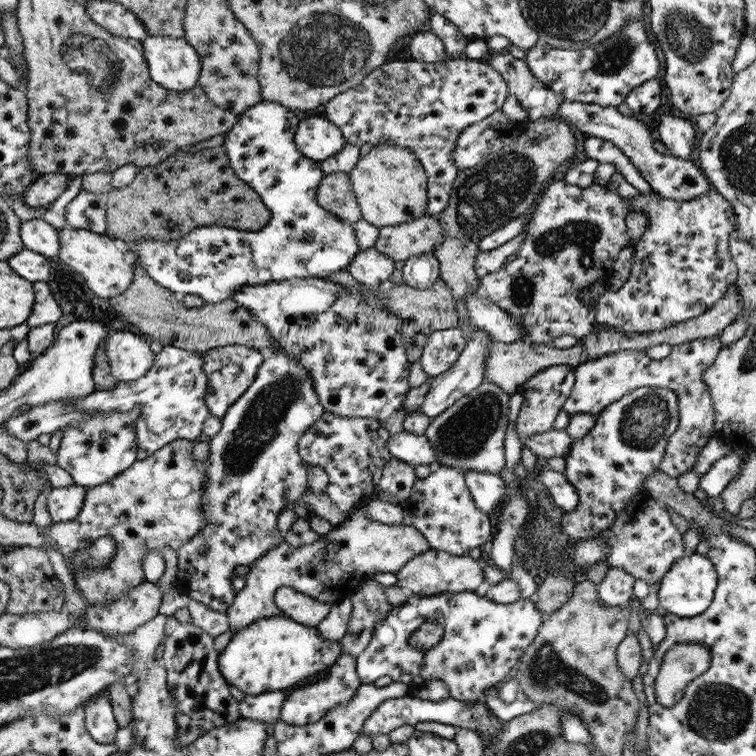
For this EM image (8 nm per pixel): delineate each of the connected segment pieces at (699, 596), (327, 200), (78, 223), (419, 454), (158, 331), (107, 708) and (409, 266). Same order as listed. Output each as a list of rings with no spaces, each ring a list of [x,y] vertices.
[[[696,552],[684,554],[662,577],[658,592],[660,611],[680,618],[692,618],[702,614],[713,601],[717,582],[717,571],[706,556]]]
[[[338,171],[326,174],[317,190],[317,202],[347,225],[363,219],[349,173]]]
[[[80,190],[65,211],[66,226],[73,230],[90,230],[104,235],[108,230],[106,195]]]
[[[402,430],[386,440],[386,449],[391,460],[402,461],[414,468],[416,466],[438,468],[438,462],[425,435],[411,434]]]
[[[131,261],[134,266],[133,284],[125,293],[110,298],[110,304],[126,316],[126,320],[138,326],[144,336],[159,340],[164,347],[183,347],[189,351],[204,353],[206,350],[240,344],[258,349],[264,361],[278,351],[278,341],[270,335],[268,327],[254,317],[250,309],[226,299],[200,308],[188,308],[180,297],[150,278],[149,272],[140,262]]]
[[[108,695],[90,701],[85,715],[89,733],[95,740],[103,745],[115,744],[114,739],[119,728]]]
[[[432,252],[414,255],[402,267],[404,283],[414,288],[428,288],[440,280],[439,262]]]

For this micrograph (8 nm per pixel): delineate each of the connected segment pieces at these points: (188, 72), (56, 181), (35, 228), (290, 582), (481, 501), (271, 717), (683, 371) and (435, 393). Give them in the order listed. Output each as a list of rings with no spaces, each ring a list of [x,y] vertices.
[[[148,35],[143,42],[153,82],[167,90],[192,90],[200,81],[201,56],[185,37]]]
[[[46,173],[38,177],[38,181],[29,187],[22,198],[24,204],[37,210],[47,208],[66,190],[68,178],[66,174]]]
[[[42,219],[22,222],[21,238],[26,249],[37,251],[47,257],[56,257],[59,254],[58,230]]]
[[[364,508],[354,510],[354,512],[346,516],[344,522],[334,527],[328,534],[314,542],[314,544],[298,548],[298,546],[290,546],[284,540],[280,546],[274,546],[272,550],[266,552],[262,559],[248,567],[248,572],[241,573],[244,577],[244,588],[237,592],[236,600],[226,610],[232,631],[236,632],[240,629],[245,629],[246,626],[265,618],[286,615],[286,612],[276,603],[277,590],[280,588],[290,587],[310,595],[310,597],[318,601],[333,604],[346,597],[350,598],[362,582],[372,578],[374,574],[398,573],[406,565],[406,562],[409,562],[414,556],[428,549],[429,544],[424,535],[411,524],[380,524],[380,522],[368,520]]]
[[[467,471],[464,480],[478,510],[488,516],[500,507],[508,492],[507,484],[500,475]]]
[[[270,692],[270,694],[251,695],[246,694],[244,699],[238,702],[238,711],[241,718],[250,718],[250,720],[256,720],[256,722],[262,722],[266,724],[276,724],[278,718],[281,718],[281,707],[285,702],[286,692]]]
[[[711,338],[684,345],[678,344],[672,346],[670,355],[661,360],[650,359],[645,351],[628,348],[579,364],[574,370],[575,385],[564,403],[563,410],[569,415],[598,415],[600,410],[604,410],[606,406],[610,406],[612,402],[616,402],[632,390],[642,390],[644,387],[673,390],[678,395],[679,424],[667,443],[659,468],[670,478],[677,479],[693,468],[698,454],[717,436],[713,423],[713,400],[703,381],[703,374],[714,363],[722,346],[718,339]]]
[[[480,329],[476,330],[472,334],[472,340],[466,343],[458,360],[445,373],[439,374],[431,380],[430,390],[424,401],[422,401],[421,412],[428,416],[428,418],[433,419],[442,414],[449,406],[452,406],[454,401],[466,396],[466,394],[472,392],[472,390],[485,382],[484,369],[486,369],[486,357],[488,357],[488,353],[490,353],[488,335]]]

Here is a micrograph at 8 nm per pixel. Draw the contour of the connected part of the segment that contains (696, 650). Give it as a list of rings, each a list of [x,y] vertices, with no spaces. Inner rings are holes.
[[[676,643],[662,659],[655,680],[657,702],[670,707],[684,696],[686,685],[710,666],[710,647],[698,643]]]

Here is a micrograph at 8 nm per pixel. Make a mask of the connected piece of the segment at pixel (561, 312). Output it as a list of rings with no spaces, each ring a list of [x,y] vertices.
[[[562,179],[546,186],[527,216],[529,230],[518,252],[508,257],[500,271],[481,278],[480,288],[486,296],[526,327],[526,336],[518,341],[546,345],[551,344],[558,335],[570,334],[582,339],[593,331],[596,302],[584,301],[580,294],[582,290],[590,290],[598,278],[609,278],[618,253],[631,243],[625,224],[628,213],[630,201],[598,183],[580,188]]]

